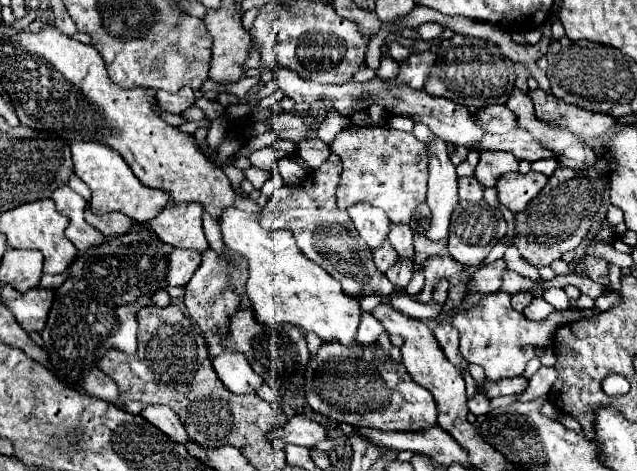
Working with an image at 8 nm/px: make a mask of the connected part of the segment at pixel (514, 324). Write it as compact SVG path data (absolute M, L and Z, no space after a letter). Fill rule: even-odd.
M507 292L489 294L483 298L483 302L463 314L453 316L453 326L459 330L459 352L461 356L471 362L479 364L485 370L485 376L489 382L499 382L503 378L521 376L525 372L525 364L535 358L537 346L551 348L555 328L559 324L567 324L577 318L577 310L569 308L565 312L553 312L547 320L531 322L523 314L515 312L511 308L511 296ZM565 316L565 320L563 320Z

